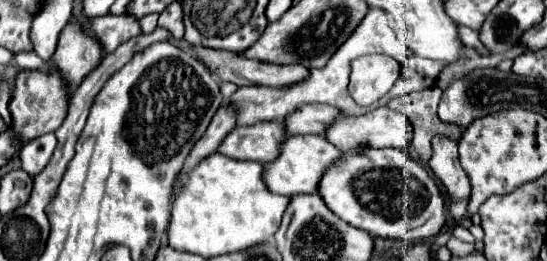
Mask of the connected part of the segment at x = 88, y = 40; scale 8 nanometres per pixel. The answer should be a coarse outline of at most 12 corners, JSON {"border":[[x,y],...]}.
{"border":[[78,22],[60,34],[54,64],[70,92],[100,62],[102,50]]}

